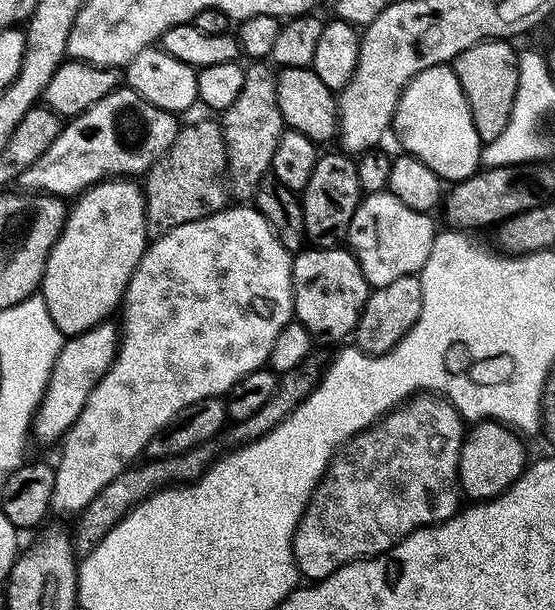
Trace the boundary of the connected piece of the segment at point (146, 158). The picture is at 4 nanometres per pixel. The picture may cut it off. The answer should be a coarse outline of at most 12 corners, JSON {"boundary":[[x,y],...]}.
{"boundary":[[120,86],[23,170],[28,192],[74,198],[141,177],[175,113]]}

